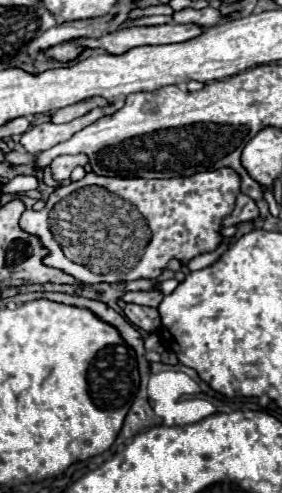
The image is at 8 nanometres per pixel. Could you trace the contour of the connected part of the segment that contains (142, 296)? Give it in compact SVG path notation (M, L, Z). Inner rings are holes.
M148 290L148 292L126 292L120 300L126 302L126 304L144 304L144 306L158 306L160 300L164 296L160 292L154 292L154 290Z

